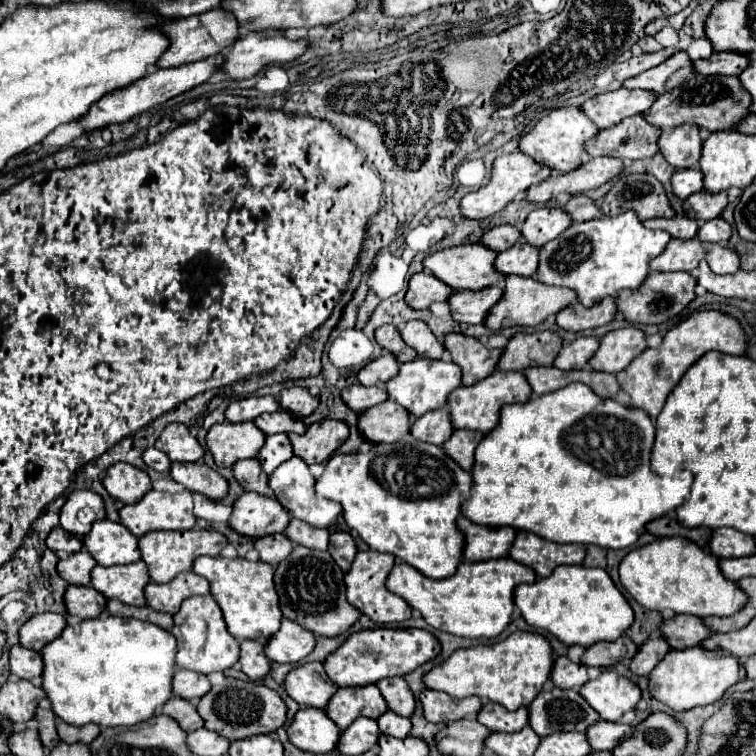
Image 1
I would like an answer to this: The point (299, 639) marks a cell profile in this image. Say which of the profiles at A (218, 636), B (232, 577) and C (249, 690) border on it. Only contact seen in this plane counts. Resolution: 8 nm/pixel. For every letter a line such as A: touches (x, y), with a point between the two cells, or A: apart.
A: apart
B: touches (275, 631)
C: apart

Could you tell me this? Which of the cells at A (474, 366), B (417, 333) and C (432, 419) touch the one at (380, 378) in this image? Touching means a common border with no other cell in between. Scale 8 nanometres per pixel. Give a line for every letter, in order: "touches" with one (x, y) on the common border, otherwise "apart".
A: apart
B: apart
C: apart

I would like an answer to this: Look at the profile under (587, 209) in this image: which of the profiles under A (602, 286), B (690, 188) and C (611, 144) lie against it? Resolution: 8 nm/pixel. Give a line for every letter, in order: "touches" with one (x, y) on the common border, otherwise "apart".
A: touches (588, 220)
B: apart
C: apart

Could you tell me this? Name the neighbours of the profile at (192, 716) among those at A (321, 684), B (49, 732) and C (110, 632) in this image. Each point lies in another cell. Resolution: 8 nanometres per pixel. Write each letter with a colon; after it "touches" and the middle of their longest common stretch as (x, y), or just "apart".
A: apart
B: apart
C: touches (165, 702)

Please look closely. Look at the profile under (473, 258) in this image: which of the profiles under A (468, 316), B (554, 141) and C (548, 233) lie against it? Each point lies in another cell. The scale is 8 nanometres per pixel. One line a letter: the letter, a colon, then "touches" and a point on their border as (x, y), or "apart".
A: touches (475, 290)
B: apart
C: apart

